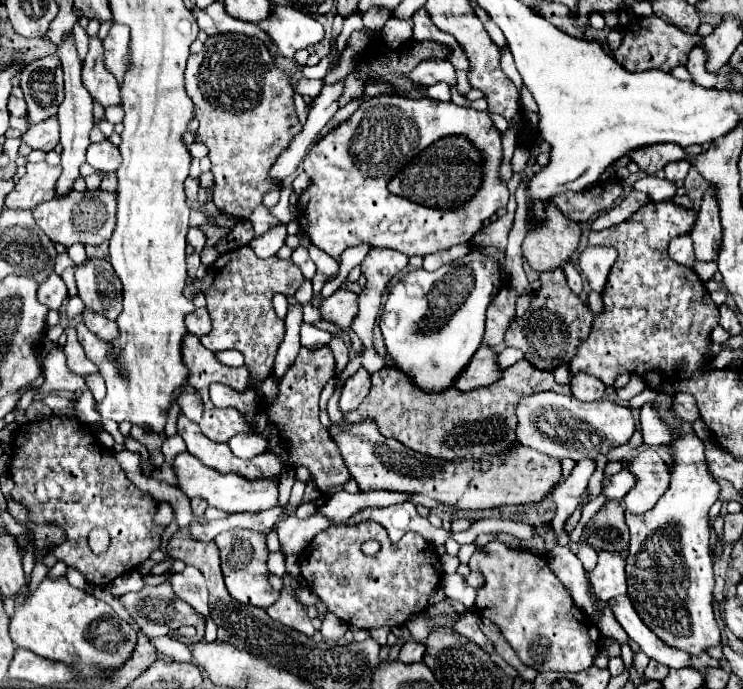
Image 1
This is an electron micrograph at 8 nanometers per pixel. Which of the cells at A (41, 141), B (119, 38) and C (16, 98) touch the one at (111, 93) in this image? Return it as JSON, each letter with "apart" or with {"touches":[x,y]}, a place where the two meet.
{"A":"apart","B":{"touches":[107,66]},"C":"apart"}

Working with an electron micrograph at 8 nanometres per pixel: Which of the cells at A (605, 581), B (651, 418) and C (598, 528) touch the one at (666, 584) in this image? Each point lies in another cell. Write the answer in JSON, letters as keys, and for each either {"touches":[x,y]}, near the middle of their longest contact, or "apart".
{"A":{"touches":[625,575]},"B":{"touches":[666,422]},"C":{"touches":[629,532]}}

